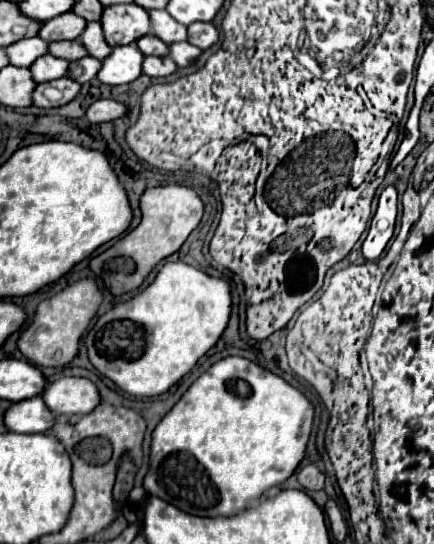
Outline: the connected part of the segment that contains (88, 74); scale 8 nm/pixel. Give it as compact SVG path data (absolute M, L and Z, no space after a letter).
M80 58L76 62L70 62L70 78L84 84L84 82L90 82L96 78L96 74L100 72L102 68L102 62L96 60L96 58Z

